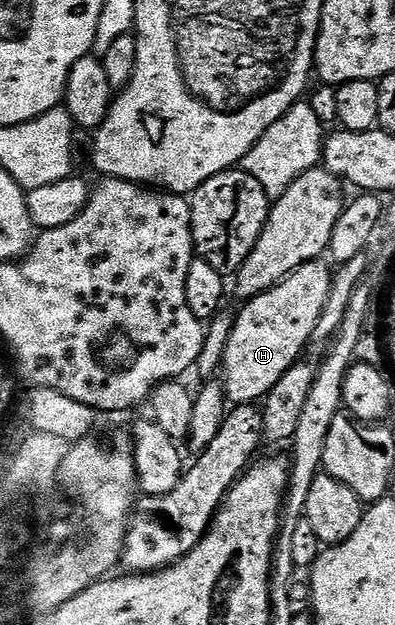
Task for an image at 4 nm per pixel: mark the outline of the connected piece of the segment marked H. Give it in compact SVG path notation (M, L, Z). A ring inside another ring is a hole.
M322 261L306 263L295 269L287 279L281 279L272 289L257 295L255 299L245 300L243 307L246 308L242 313L239 312L234 320L234 328L228 339L220 370L226 397L231 404L254 405L265 400L276 381L280 381L280 377L288 373L290 366L303 358L302 350L311 346L310 338L316 329L316 323L320 321L320 315L324 313L331 280L332 271L326 268Z

